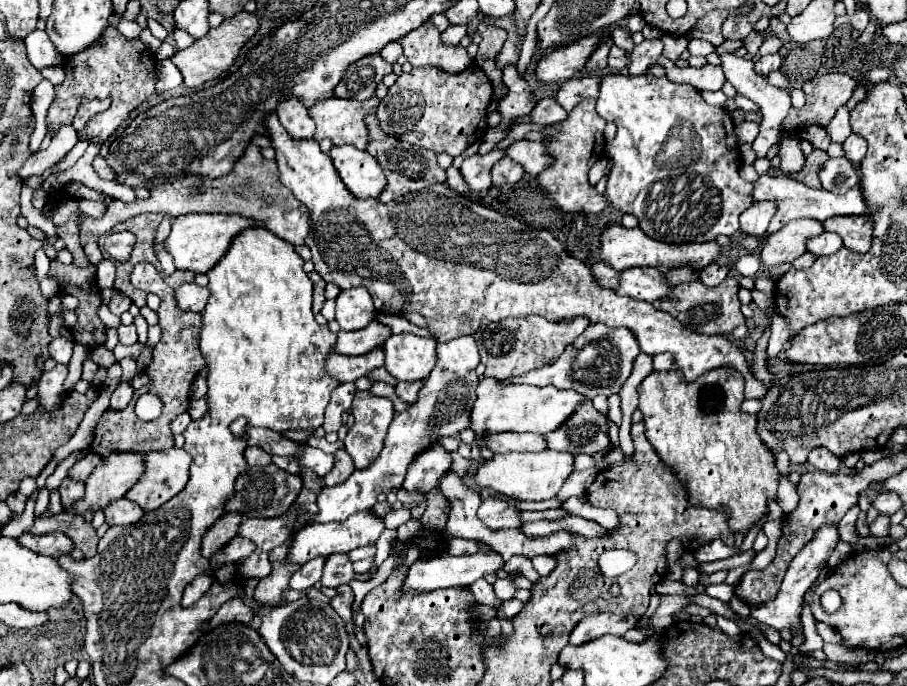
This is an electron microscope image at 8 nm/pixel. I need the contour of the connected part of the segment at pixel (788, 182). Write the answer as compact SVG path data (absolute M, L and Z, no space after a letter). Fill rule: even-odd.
M759 176L757 182L753 182L753 202L761 202L761 200L771 200L777 206L777 212L769 224L769 234L781 230L787 222L795 220L795 218L815 218L819 222L831 218L831 216L849 216L849 214L865 214L867 206L861 198L861 190L859 186L851 188L847 194L843 196L835 196L833 192L825 192L825 190L813 190L807 188L803 182L797 182L793 178L783 178L783 176Z

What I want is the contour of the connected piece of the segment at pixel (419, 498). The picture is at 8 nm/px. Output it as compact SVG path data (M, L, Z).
M403 486L397 488L397 500L411 510L411 518L421 518L425 512L425 496L421 492L409 492Z

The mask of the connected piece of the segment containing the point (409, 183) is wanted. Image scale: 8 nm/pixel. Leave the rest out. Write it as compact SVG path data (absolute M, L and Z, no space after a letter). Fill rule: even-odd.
M375 114L365 116L365 126L369 130L369 144L367 144L367 152L373 154L377 158L377 162L383 168L383 174L387 178L387 186L381 192L381 196L377 198L379 202L391 202L397 200L401 196L405 196L407 192L413 190L421 190L427 186L433 186L437 182L445 182L445 170L439 168L437 164L437 156L425 148L417 148L413 144L403 144L391 136L387 136L385 132L379 130L379 122L375 118Z

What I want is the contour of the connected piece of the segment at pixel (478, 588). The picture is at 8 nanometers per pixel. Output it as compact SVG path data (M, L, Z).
M479 578L473 586L469 586L469 590L471 590L475 602L479 602L479 604L487 604L493 608L497 608L501 604L501 600L497 600L497 596L493 592L493 586L487 584L483 578Z

